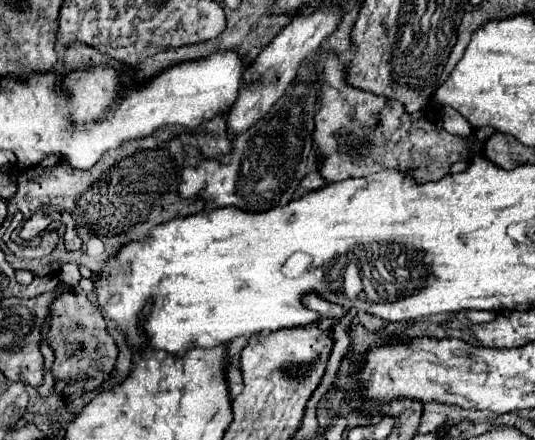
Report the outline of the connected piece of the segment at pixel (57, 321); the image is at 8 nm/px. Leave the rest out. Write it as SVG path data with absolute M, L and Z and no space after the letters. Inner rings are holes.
M65 292L57 298L51 306L53 318L51 318L51 330L49 330L49 344L55 350L55 362L53 362L53 378L55 378L55 390L65 400L71 400L75 392L91 392L97 384L101 384L107 374L111 372L115 360L117 360L117 346L115 340L109 336L105 318L101 310L89 302L89 298L81 292ZM103 364L105 372L97 372L95 366ZM79 372L89 372L93 376L91 382L75 382L69 384Z

